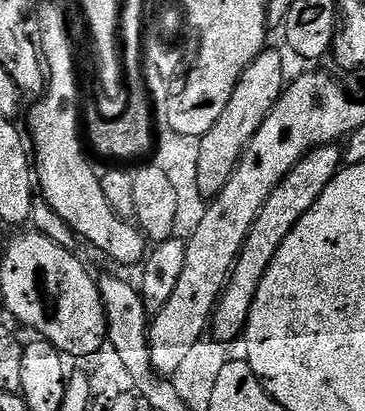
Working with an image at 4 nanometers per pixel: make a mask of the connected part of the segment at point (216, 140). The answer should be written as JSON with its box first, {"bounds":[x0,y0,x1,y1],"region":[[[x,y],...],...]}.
{"bounds":[198,50,285,198],"region":[[[271,50],[260,52],[237,82],[234,94],[230,96],[230,102],[226,102],[226,110],[222,110],[218,122],[214,122],[208,133],[200,137],[198,190],[201,197],[211,198],[218,195],[222,186],[230,182],[230,174],[234,174],[250,138],[258,134],[258,128],[262,126],[262,122],[266,122],[270,110],[278,102],[285,87],[283,58]]]}

